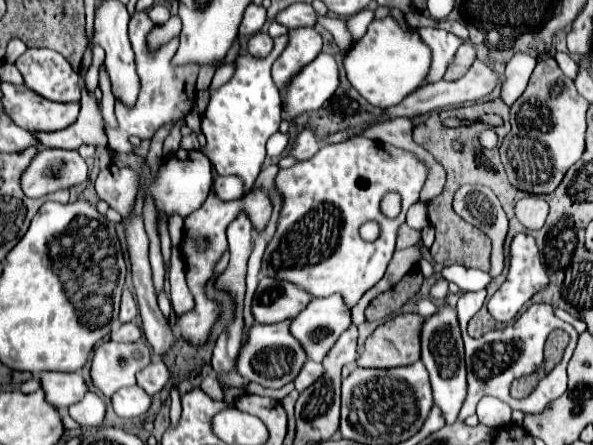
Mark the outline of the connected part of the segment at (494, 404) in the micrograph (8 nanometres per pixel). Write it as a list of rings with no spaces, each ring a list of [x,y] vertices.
[[[483,397],[477,405],[477,417],[479,417],[479,423],[483,423],[491,429],[509,425],[511,423],[511,407],[495,397]]]

